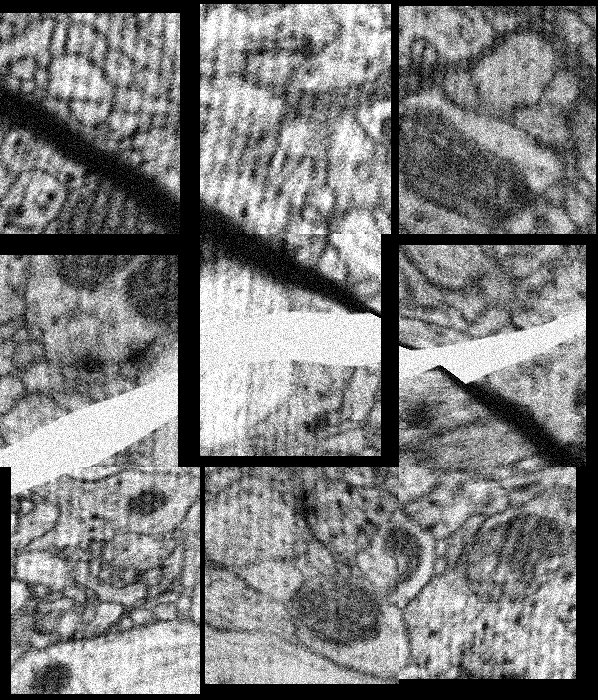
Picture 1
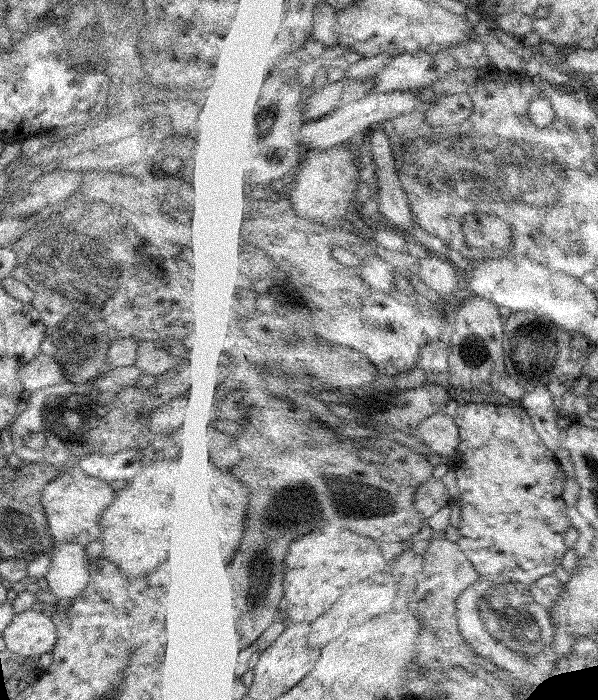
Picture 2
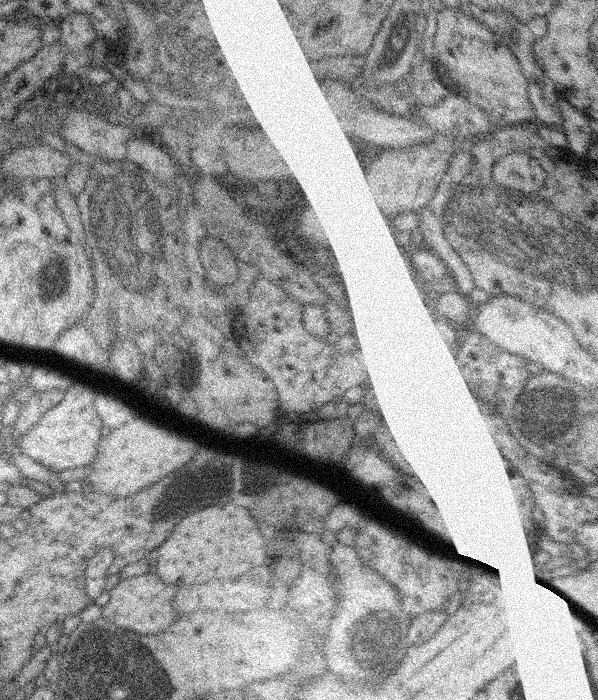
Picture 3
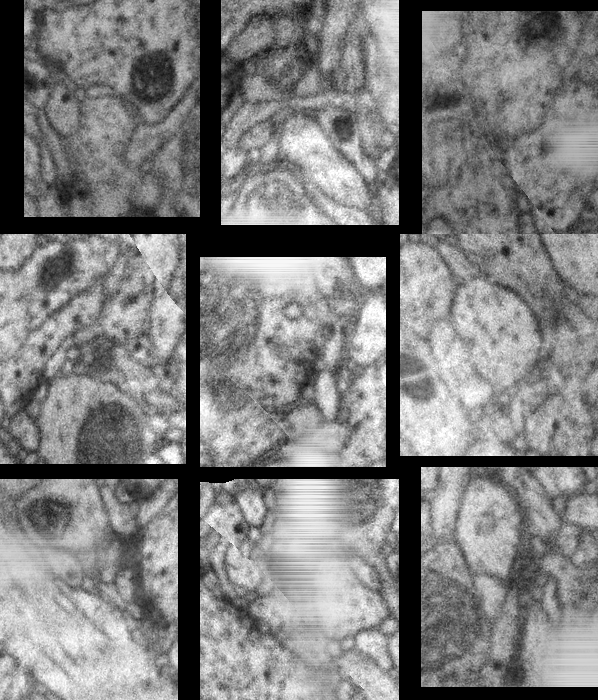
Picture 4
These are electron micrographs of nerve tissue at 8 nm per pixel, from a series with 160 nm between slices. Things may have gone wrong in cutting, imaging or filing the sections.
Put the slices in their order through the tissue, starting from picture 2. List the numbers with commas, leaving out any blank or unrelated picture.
2, 3, 4, 1

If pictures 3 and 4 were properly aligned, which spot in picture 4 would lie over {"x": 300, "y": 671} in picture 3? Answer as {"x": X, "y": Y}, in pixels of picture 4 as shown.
{"x": 409, "y": 445}

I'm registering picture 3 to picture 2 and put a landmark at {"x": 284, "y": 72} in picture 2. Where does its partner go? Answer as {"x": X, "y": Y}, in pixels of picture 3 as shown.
{"x": 389, "y": 44}

